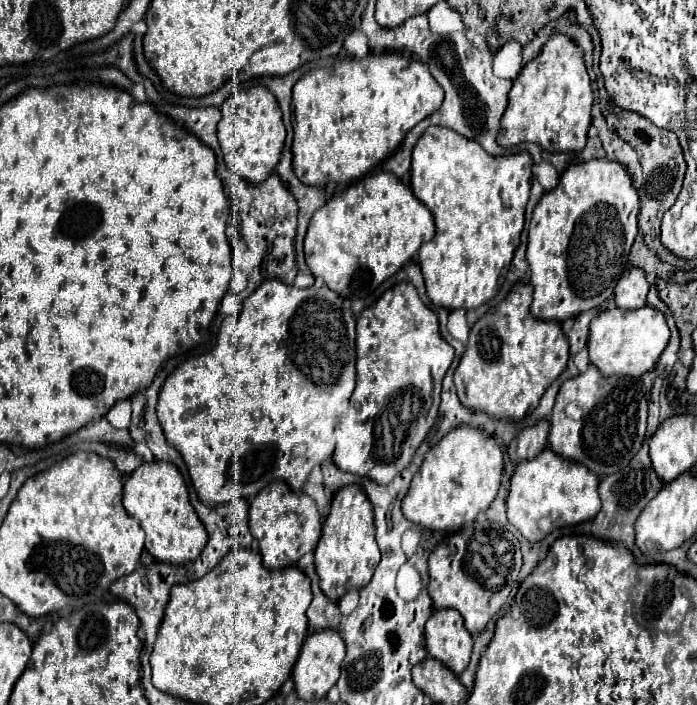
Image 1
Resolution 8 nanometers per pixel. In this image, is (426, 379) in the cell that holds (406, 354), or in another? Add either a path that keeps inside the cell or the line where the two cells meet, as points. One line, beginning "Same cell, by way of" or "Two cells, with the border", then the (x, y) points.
Same cell, by way of (412, 351)

